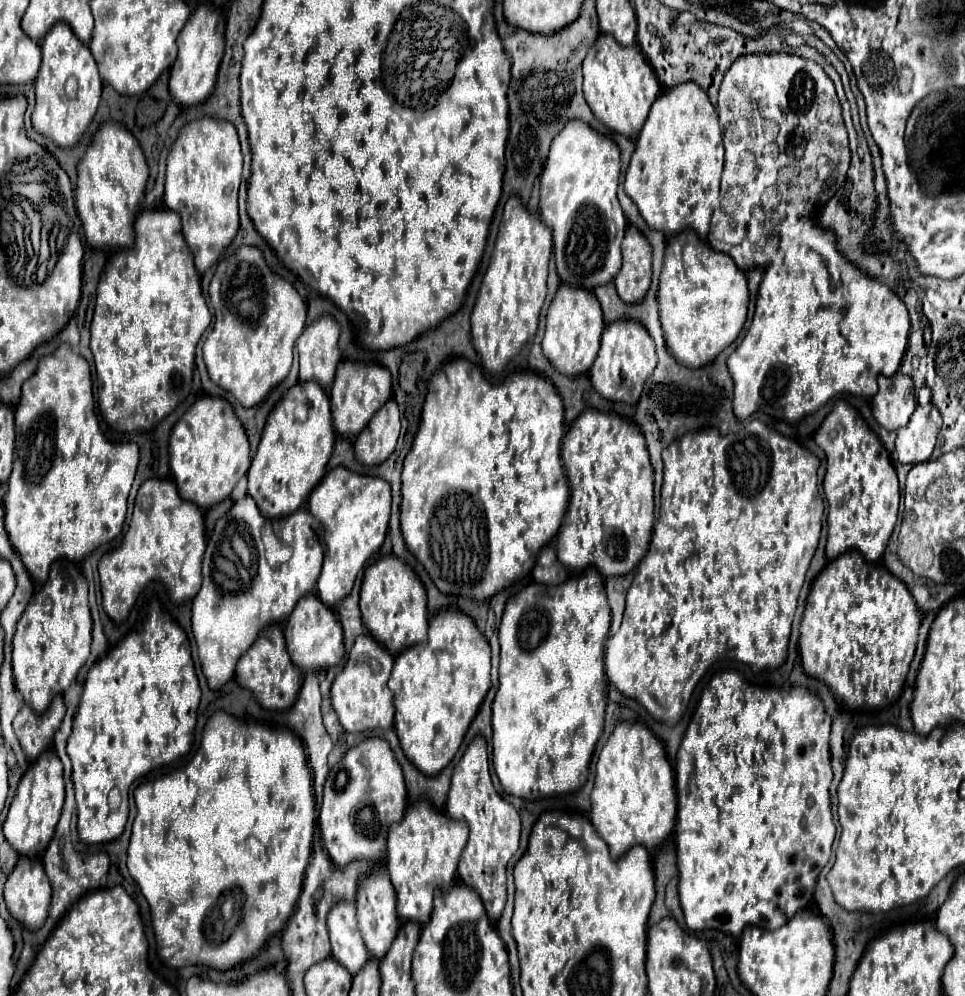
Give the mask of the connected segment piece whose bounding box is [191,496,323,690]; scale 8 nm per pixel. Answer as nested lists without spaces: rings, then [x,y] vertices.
[[[245,496],[233,502],[231,510],[221,516],[209,536],[203,560],[203,584],[193,598],[191,624],[199,648],[203,674],[211,690],[219,690],[235,672],[241,654],[247,652],[255,634],[267,624],[287,622],[295,602],[303,594],[311,594],[323,564],[323,546],[313,530],[313,518],[305,508],[299,508],[287,518],[273,520],[275,536],[291,546],[293,556],[289,562],[277,566],[267,564],[261,530],[267,518],[259,512],[255,500]]]

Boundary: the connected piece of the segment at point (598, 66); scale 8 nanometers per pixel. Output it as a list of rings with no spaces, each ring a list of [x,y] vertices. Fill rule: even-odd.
[[[601,34],[583,60],[583,78],[583,94],[595,118],[599,118],[613,132],[637,136],[651,104],[659,94],[659,80],[643,54],[633,46],[619,46],[609,34]]]

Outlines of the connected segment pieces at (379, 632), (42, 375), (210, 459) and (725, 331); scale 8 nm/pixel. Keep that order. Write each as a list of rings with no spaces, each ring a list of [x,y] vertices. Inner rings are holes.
[[[389,554],[365,570],[361,584],[361,618],[367,632],[373,638],[379,638],[379,642],[383,642],[391,654],[399,654],[399,650],[413,646],[415,642],[423,642],[427,636],[425,588],[401,558]]]
[[[61,344],[53,354],[41,358],[35,374],[23,384],[23,396],[15,412],[15,426],[15,462],[3,498],[5,526],[11,544],[19,550],[33,582],[43,584],[51,562],[57,558],[75,562],[83,560],[97,546],[111,542],[121,534],[127,516],[127,496],[139,464],[139,446],[133,442],[113,444],[103,436],[95,414],[89,366],[69,344]]]
[[[201,396],[195,404],[181,416],[181,420],[173,426],[169,436],[169,468],[175,478],[177,490],[181,498],[197,504],[199,508],[211,508],[225,498],[229,498],[235,484],[247,474],[249,470],[249,442],[245,436],[245,428],[239,422],[231,404],[223,398],[215,396]]]
[[[693,230],[669,238],[659,278],[659,310],[667,348],[687,368],[701,368],[717,358],[739,336],[749,306],[747,278],[729,254],[711,250]]]

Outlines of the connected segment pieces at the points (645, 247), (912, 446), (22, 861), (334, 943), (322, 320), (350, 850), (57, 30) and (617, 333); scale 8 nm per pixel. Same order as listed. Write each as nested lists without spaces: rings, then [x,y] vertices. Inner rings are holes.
[[[629,226],[621,248],[623,266],[615,276],[617,292],[623,302],[639,302],[651,284],[651,246],[635,226]]]
[[[933,408],[929,414],[915,412],[907,426],[897,430],[897,460],[901,464],[923,464],[931,458],[937,432],[941,428],[941,416]]]
[[[21,856],[5,882],[5,902],[13,918],[25,928],[37,930],[51,906],[51,884],[37,858]]]
[[[339,900],[331,908],[327,914],[327,932],[331,940],[331,956],[351,974],[357,974],[371,956],[359,936],[353,902]]]
[[[331,314],[319,316],[311,322],[297,340],[299,352],[299,380],[319,382],[321,386],[331,386],[335,378],[335,368],[341,360],[337,346],[341,328]]]
[[[367,738],[349,748],[327,776],[323,806],[319,812],[321,838],[335,866],[345,866],[361,858],[373,864],[383,862],[389,824],[399,822],[405,806],[407,790],[403,774],[387,742],[381,738]]]
[[[57,22],[45,34],[41,52],[43,52],[43,62],[35,78],[37,106],[33,112],[33,128],[39,134],[51,138],[61,148],[75,146],[81,134],[87,130],[89,122],[93,120],[101,98],[103,84],[97,72],[97,64],[89,48],[79,38],[75,38],[71,26],[67,26],[65,22]]]
[[[619,320],[605,326],[601,336],[601,348],[589,370],[589,376],[593,388],[607,400],[635,404],[639,400],[645,380],[653,374],[655,364],[655,344],[647,328],[637,320]]]

